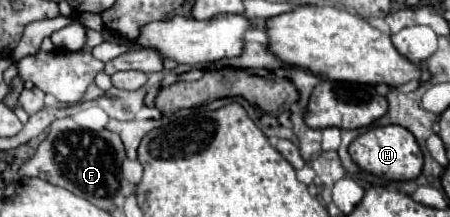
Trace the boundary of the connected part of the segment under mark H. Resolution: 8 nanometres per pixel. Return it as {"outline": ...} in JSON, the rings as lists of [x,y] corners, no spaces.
{"outline":[[[374,126],[368,128],[364,134],[360,134],[352,144],[350,144],[350,156],[352,160],[362,168],[368,170],[380,178],[388,180],[414,180],[422,172],[424,164],[424,154],[412,136],[402,126]]]}

